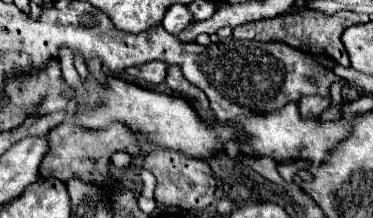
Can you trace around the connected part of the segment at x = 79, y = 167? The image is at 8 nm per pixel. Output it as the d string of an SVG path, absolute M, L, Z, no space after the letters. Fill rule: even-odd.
M67 115L65 121L49 133L49 145L51 149L45 155L45 161L41 163L41 177L53 175L55 179L61 181L67 181L69 177L77 177L77 175L85 177L87 181L89 177L93 177L93 173L105 173L107 169L105 161L109 161L115 151L127 151L131 155L139 151L137 135L125 123L113 121L103 129L87 129L75 121L75 115L71 119Z

